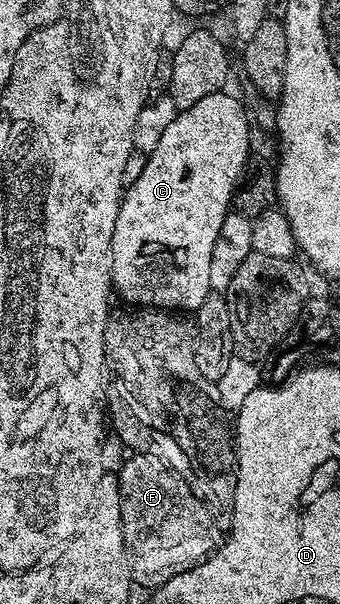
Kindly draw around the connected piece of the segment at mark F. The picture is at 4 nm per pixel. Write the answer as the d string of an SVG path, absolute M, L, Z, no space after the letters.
M131 453L130 459L122 466L122 471L117 471L116 477L118 480L118 491L120 492L120 520L122 521L122 531L124 532L124 548L126 549L126 569L129 570L131 579L135 583L138 582L142 586L150 586L149 588L157 588L163 586L168 580L172 580L172 576L180 576L180 572L184 572L188 568L197 566L206 558L210 557L220 545L220 531L214 522L214 517L210 509L203 504L192 492L189 481L185 477L183 479L177 474L167 463L163 462L161 458L156 456Z

